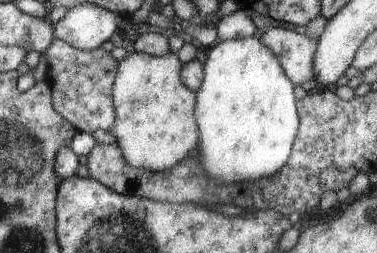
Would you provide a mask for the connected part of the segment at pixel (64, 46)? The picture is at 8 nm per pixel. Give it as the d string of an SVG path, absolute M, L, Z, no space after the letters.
M56 38L53 44L47 48L46 60L49 68L49 80L53 86L54 107L57 112L60 112L65 120L69 120L78 131L93 134L96 130L102 130L111 133L116 119L114 84L120 62L113 60L111 52L107 52L102 46L92 51L79 50L59 38Z

